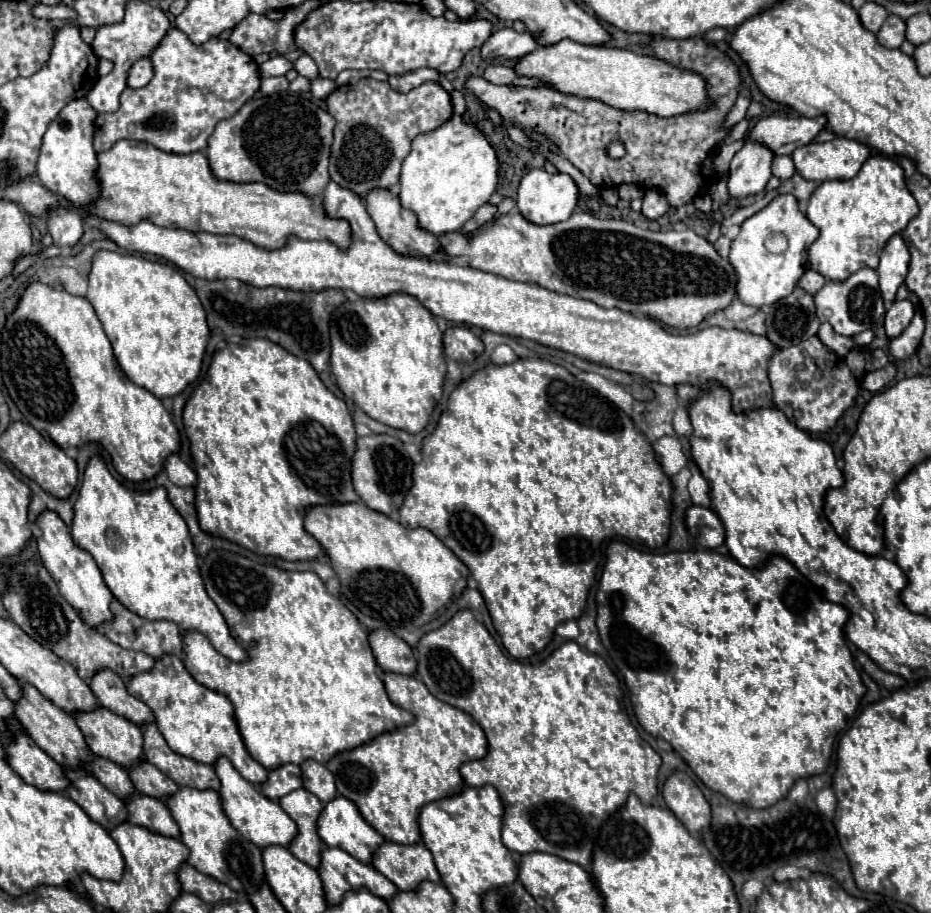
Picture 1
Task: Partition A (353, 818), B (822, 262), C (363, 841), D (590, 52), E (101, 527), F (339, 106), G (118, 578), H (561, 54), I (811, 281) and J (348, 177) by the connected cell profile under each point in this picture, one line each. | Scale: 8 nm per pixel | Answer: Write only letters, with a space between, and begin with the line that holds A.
A C
B
D H
E G
F J
I

